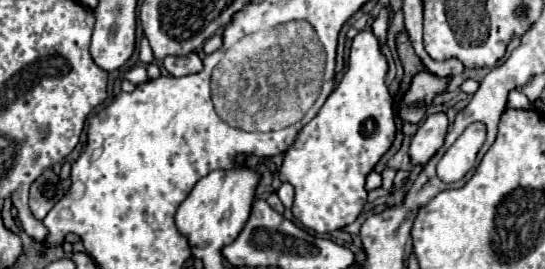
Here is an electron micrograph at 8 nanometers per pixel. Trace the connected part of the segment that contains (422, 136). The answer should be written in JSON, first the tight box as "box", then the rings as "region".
{"box":[409,112,447,166],"region":[[[443,112],[431,114],[417,130],[417,134],[411,140],[409,158],[413,166],[425,166],[431,156],[443,146],[445,134],[447,134],[447,116]]]}

